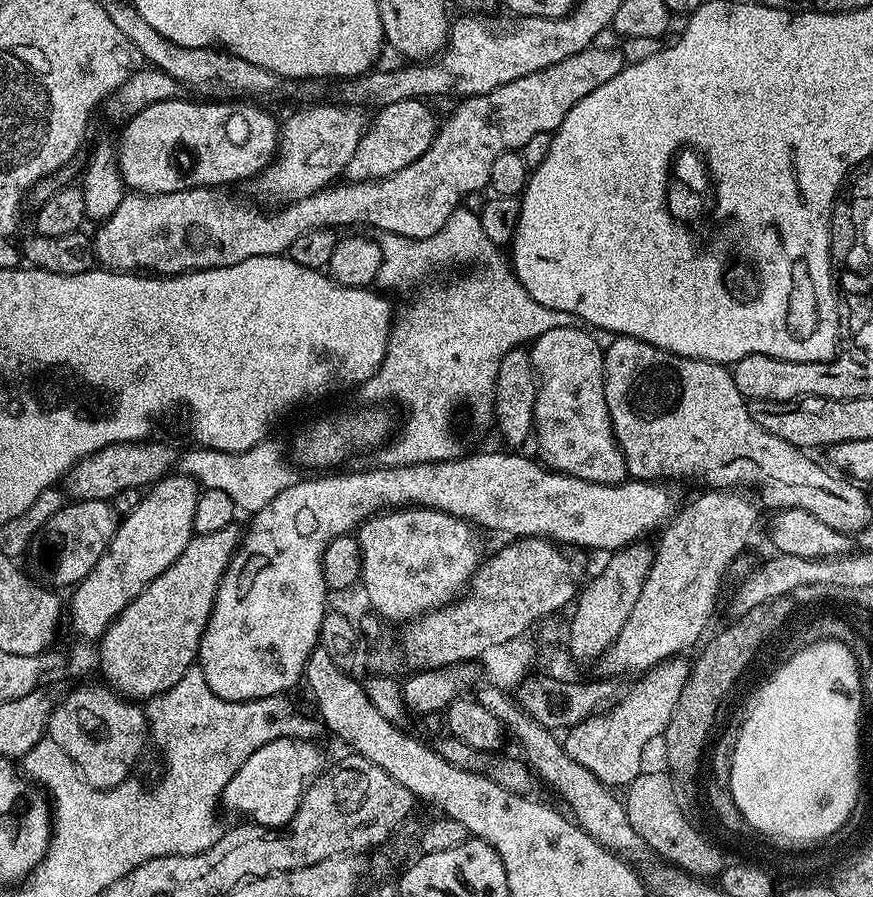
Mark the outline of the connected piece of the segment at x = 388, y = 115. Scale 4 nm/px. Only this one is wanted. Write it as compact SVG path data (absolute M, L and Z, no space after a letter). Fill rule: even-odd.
M407 100L406 102L390 102L390 106L379 109L376 117L367 121L362 138L358 142L358 150L354 150L354 158L350 158L346 169L349 181L381 180L422 158L426 150L434 142L438 127L438 116L432 113L431 103L424 100Z

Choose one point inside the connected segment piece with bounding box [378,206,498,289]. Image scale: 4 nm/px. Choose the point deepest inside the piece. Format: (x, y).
(405, 261)

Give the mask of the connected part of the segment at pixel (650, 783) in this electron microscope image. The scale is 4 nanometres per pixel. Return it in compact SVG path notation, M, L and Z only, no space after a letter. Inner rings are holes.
M641 771L640 775L626 785L625 792L628 793L623 794L622 801L626 814L629 816L630 825L644 843L645 849L653 848L660 855L661 861L686 870L691 876L719 877L726 867L726 859L724 860L723 854L691 824L693 821L679 809L675 794L672 792L672 780L667 771Z

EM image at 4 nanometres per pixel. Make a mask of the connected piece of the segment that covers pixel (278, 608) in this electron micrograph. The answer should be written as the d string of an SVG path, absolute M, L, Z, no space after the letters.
M503 451L476 452L473 456L461 454L455 460L397 468L375 466L369 472L337 471L335 474L317 475L320 476L317 480L300 478L282 490L278 498L262 506L262 510L251 517L252 525L248 532L246 528L240 547L224 571L208 625L200 639L198 667L210 690L223 700L266 700L279 697L284 694L280 692L301 683L310 654L320 643L322 618L329 611L330 589L322 574L322 554L334 536L349 535L368 517L389 506L434 508L467 520L481 529L505 532L508 538L543 536L564 546L577 544L580 548L597 548L603 554L619 552L621 548L637 543L643 532L655 533L674 515L667 483L631 478L620 484L586 482L582 478L551 471L533 457L532 461L528 456L520 456L524 454L519 451Z

